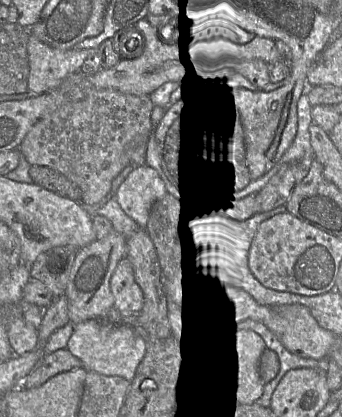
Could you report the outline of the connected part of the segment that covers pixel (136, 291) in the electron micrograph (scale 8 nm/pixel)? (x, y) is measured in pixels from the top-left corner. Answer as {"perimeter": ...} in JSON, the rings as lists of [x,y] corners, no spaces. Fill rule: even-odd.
{"perimeter":[[[122,258],[110,280],[114,307],[122,313],[140,313],[144,306],[144,293],[135,280],[131,262]]]}

